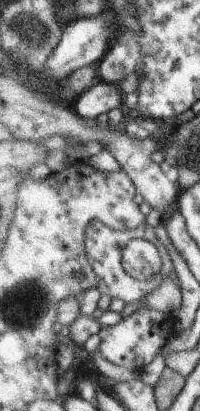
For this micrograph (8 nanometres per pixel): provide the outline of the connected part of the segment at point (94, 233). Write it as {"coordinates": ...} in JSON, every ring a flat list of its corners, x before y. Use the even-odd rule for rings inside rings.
{"coordinates":[[95,219,89,223,86,232,86,249,91,266,94,268,97,276,97,290,101,294,110,295,112,298,121,300,127,304,133,301,142,300,145,296,156,291,162,283,170,277,175,277,175,266,173,266,173,257,168,249,168,246,157,238,155,227,143,223,140,227,133,230,116,231,110,226,107,226,102,220],[135,239,145,239,151,241,160,250,163,259,162,272,156,275,151,280,139,281,133,278,125,269,122,262,124,248]]}

